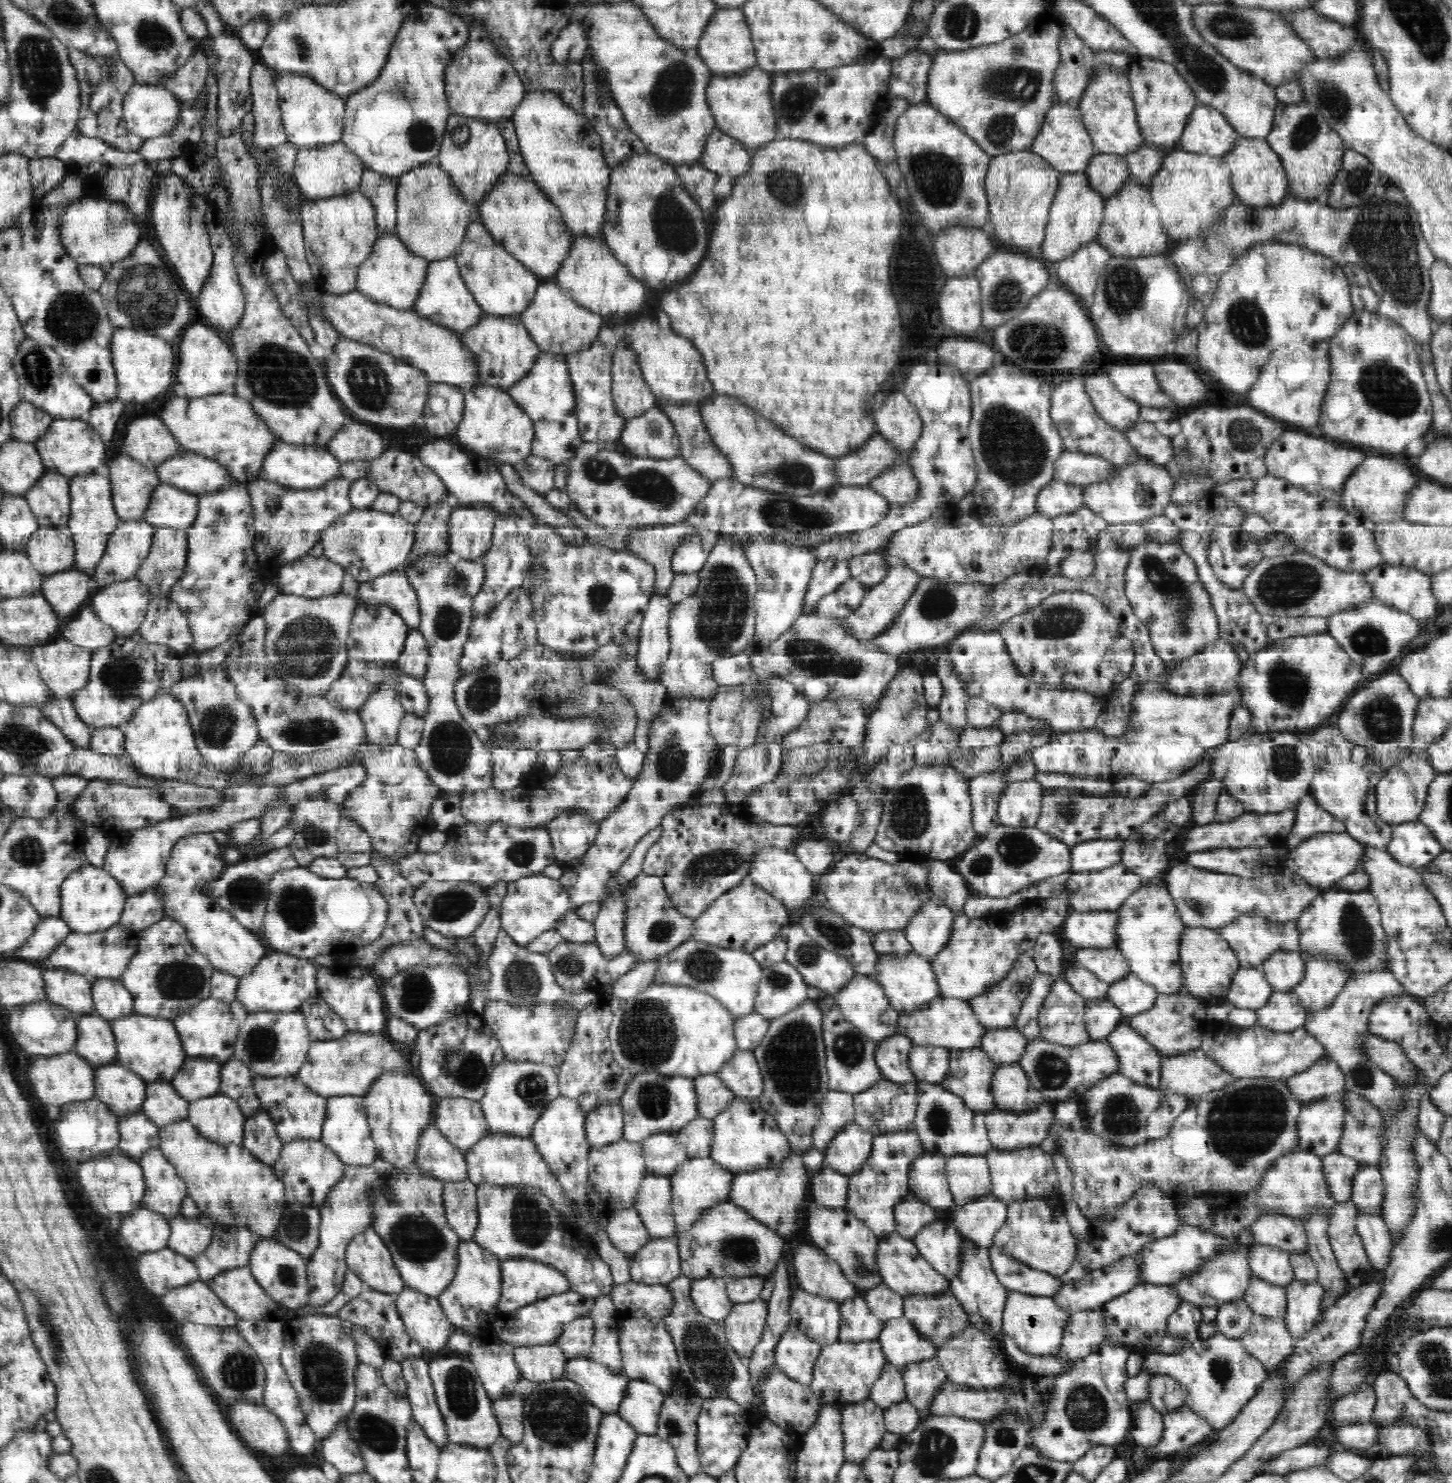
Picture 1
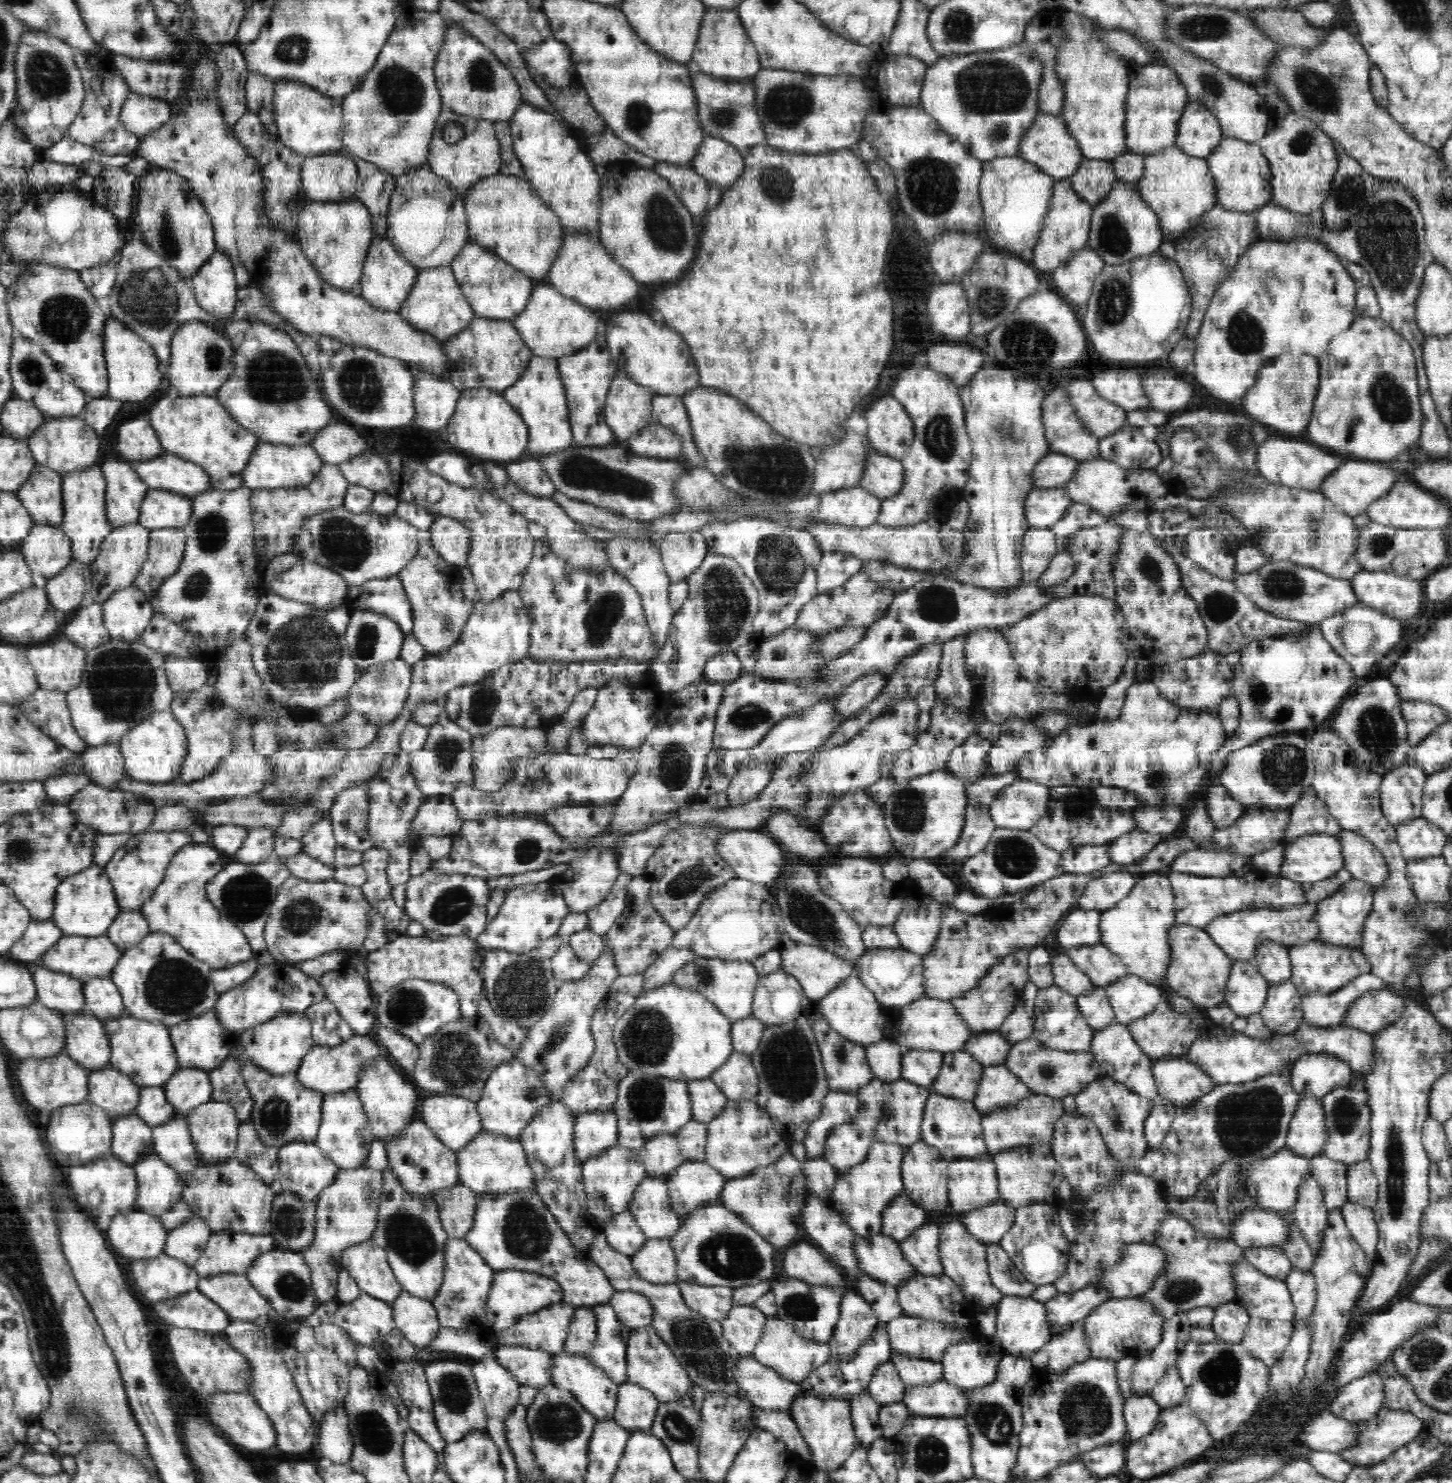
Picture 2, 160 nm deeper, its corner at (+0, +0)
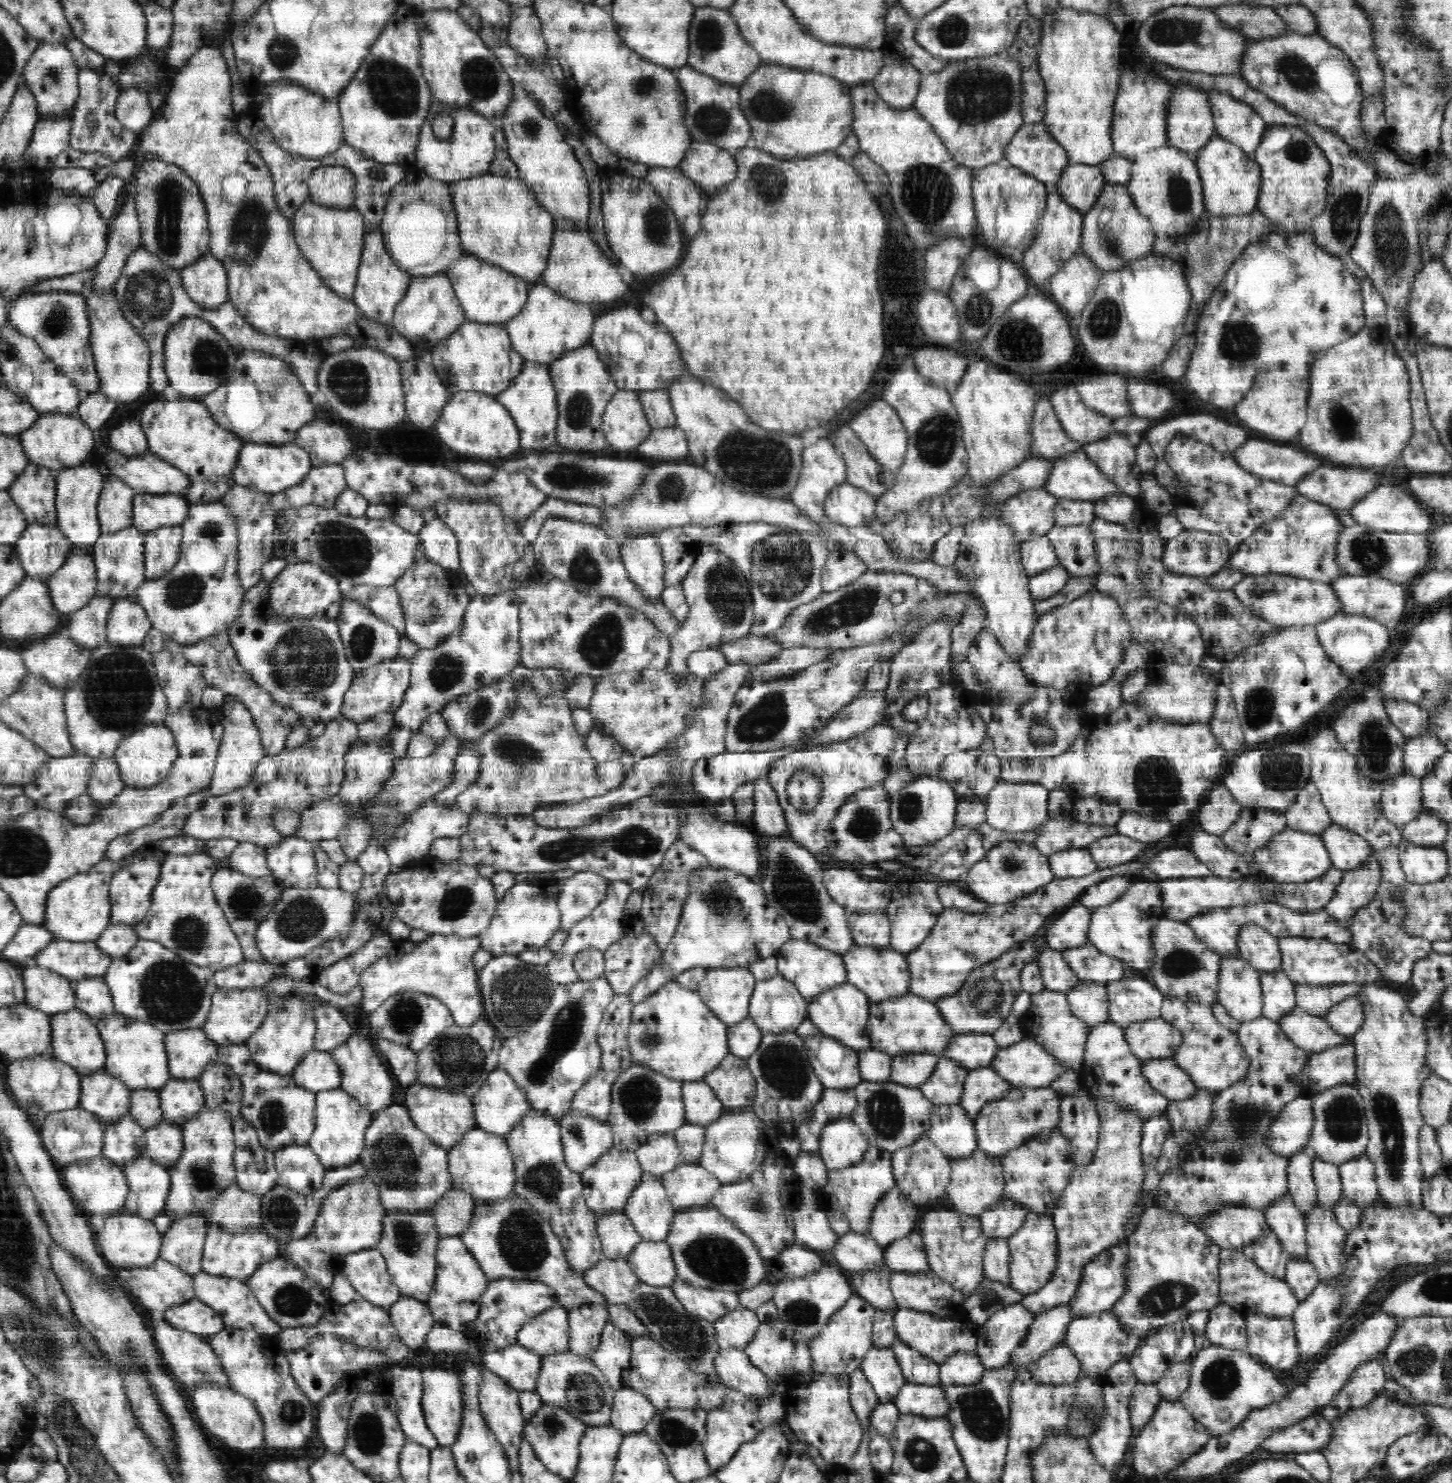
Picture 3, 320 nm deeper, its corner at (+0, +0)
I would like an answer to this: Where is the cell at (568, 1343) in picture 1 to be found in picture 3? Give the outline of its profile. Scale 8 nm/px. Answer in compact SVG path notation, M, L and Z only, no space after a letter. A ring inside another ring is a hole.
M590 1303L572 1307L569 1314L569 1351L590 1358L598 1348L602 1331L609 1320L606 1304Z

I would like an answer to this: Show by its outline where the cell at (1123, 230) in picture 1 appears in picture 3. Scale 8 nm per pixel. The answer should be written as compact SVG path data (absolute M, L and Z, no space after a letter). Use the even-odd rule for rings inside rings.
M1106 183L1093 207L1083 212L1080 252L1100 270L1120 270L1131 260L1153 254L1155 239L1150 220L1136 208L1126 184Z

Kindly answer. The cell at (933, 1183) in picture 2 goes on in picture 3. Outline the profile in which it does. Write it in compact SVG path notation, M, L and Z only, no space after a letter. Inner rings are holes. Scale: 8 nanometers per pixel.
M927 1135L922 1136L910 1147L895 1151L891 1158L892 1172L897 1187L917 1206L933 1203L934 1200L942 1198L947 1193L951 1174L949 1162L950 1158L935 1146Z

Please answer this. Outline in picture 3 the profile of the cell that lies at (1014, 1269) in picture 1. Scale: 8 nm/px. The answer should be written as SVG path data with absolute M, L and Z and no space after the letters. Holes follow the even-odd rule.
M989 1239L983 1254L985 1277L1010 1287L1008 1239Z

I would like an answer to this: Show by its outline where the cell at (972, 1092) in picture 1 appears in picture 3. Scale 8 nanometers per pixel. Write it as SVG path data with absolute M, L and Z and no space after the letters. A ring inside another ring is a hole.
M940 1056L934 1073L919 1088L922 1094L935 1105L959 1104L964 1090L964 1080L970 1071L954 1060Z

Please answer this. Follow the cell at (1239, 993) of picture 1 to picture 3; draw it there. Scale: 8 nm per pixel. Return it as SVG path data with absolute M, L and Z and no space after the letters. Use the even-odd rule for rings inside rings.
M1221 955L1217 1004L1240 1024L1263 1017L1260 975L1261 972L1242 957Z

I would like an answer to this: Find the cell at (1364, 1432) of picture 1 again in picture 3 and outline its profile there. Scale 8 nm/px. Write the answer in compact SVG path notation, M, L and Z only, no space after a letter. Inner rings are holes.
M1318 1412L1268 1435L1259 1448L1268 1452L1282 1453L1318 1451L1319 1448L1327 1445L1331 1438L1330 1421Z

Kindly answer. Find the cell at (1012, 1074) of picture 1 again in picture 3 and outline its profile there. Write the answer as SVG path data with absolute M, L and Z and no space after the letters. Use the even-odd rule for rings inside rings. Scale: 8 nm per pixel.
M991 1067L972 1069L966 1076L963 1087L959 1104L972 1120L978 1116L986 1103L999 1099L1014 1088Z

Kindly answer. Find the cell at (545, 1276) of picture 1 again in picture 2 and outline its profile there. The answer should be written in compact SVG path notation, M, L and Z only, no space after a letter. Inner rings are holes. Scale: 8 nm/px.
M516 1268L497 1271L487 1298L483 1329L491 1329L496 1335L500 1335L510 1326L514 1326L522 1316L538 1312L550 1304L556 1304L560 1302L562 1297L562 1287L550 1277Z

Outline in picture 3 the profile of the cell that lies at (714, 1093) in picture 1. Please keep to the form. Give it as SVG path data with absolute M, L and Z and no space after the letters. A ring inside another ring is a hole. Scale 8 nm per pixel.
M705 1081L684 1082L681 1091L686 1123L707 1125L726 1111Z

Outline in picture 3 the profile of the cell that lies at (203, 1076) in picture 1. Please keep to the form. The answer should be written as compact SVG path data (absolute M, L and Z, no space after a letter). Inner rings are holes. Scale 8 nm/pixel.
M170 1079L158 1089L164 1122L183 1125L204 1108L205 1096L199 1081Z

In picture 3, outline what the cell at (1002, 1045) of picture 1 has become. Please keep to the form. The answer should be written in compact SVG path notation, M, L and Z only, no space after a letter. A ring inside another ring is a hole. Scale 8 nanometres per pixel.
M968 1033L954 1035L940 1056L956 1061L968 1070L989 1067L999 1047L991 1035Z

